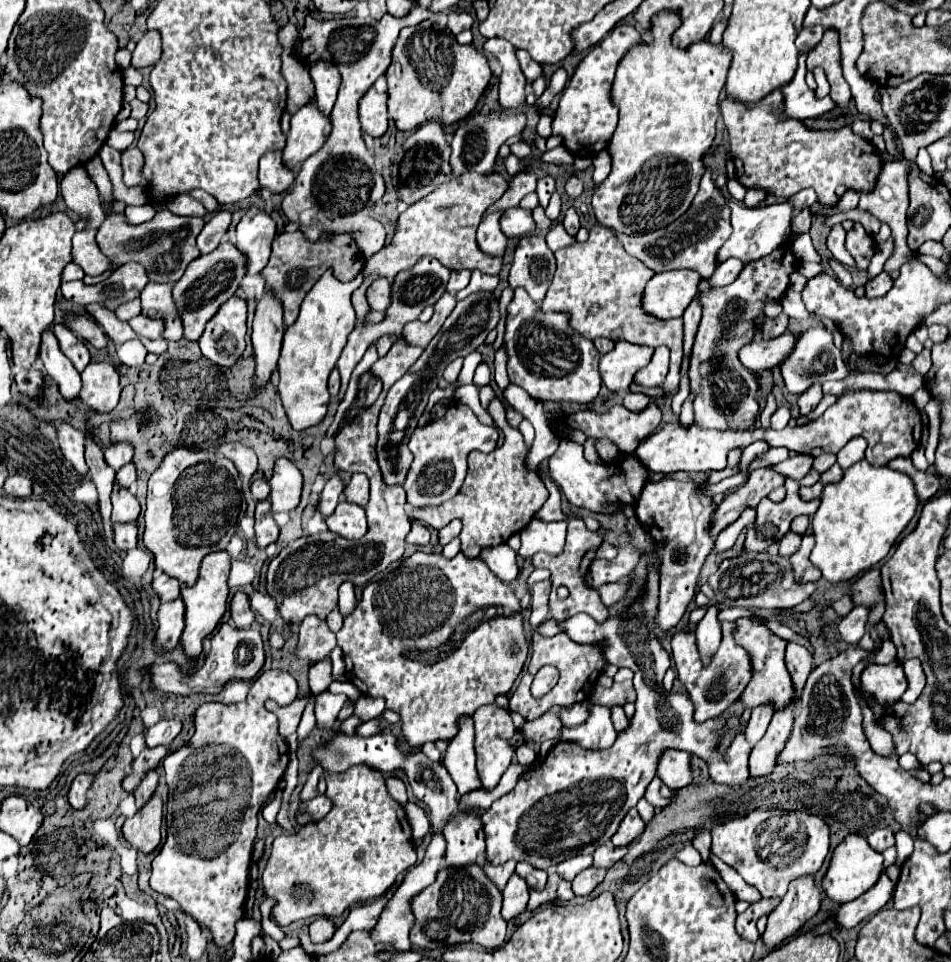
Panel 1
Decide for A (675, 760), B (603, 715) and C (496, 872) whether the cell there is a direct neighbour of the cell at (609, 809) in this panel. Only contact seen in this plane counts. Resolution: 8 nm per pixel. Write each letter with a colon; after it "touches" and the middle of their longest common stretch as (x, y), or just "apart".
A: touches (668, 750)
B: touches (588, 748)
C: touches (501, 863)

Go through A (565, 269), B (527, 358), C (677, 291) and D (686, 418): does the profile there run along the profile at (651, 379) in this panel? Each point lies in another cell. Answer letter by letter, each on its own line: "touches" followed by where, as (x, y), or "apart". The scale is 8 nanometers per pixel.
A: touches (668, 360)
B: apart
C: apart
D: apart

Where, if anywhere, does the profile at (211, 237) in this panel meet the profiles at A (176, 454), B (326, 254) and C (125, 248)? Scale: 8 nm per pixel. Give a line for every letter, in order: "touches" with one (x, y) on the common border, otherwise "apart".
A: apart
B: apart
C: touches (197, 237)

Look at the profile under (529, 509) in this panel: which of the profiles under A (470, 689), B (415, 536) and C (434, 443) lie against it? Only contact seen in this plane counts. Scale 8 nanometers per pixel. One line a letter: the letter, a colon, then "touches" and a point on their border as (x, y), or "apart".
A: touches (467, 557)
B: touches (420, 522)
C: touches (460, 486)

